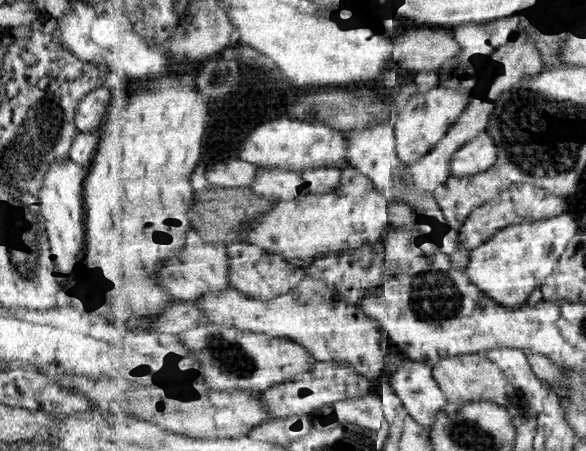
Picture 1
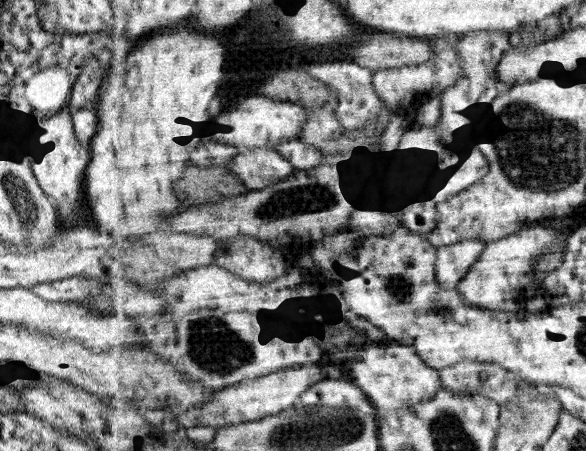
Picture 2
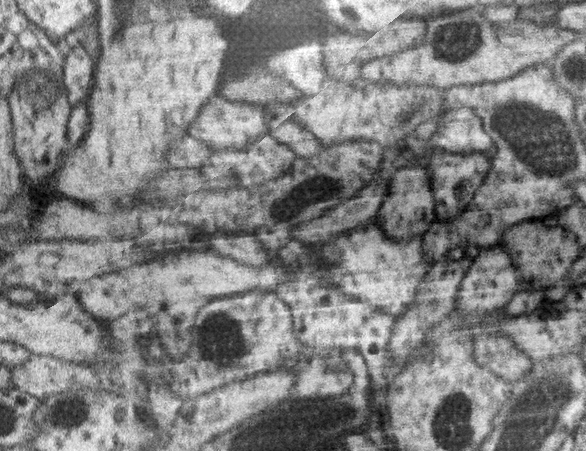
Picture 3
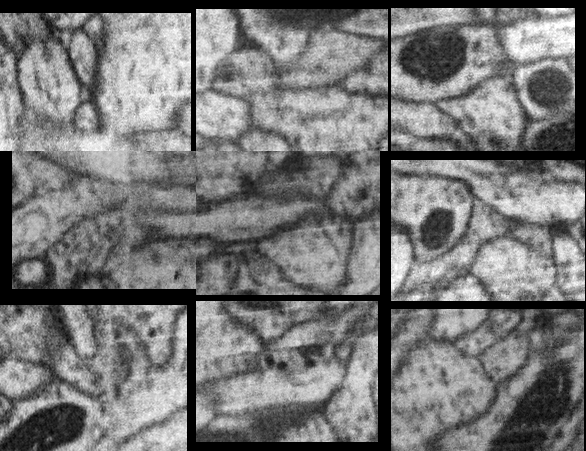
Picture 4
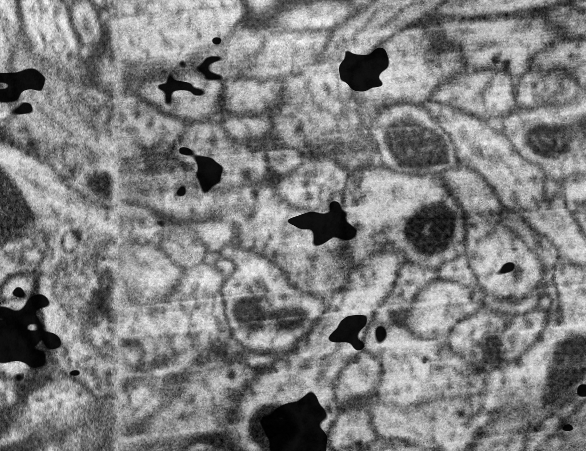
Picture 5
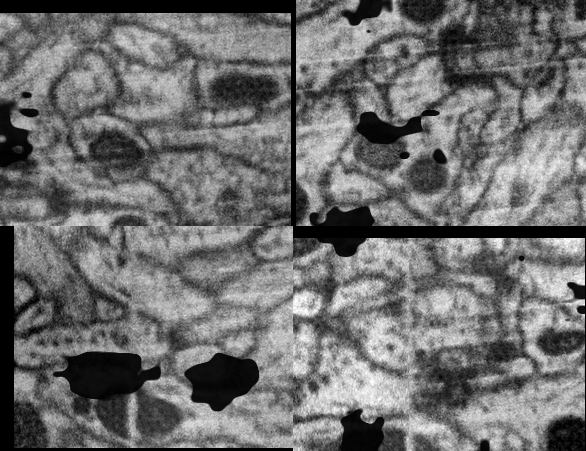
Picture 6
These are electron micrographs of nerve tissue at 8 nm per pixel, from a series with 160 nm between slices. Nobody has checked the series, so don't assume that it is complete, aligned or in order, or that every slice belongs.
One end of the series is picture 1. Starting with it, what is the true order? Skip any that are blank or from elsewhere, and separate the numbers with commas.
1, 2, 3, 4, 5, 6

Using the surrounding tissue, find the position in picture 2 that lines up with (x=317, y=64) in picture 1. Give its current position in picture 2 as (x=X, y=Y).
(x=317, y=52)

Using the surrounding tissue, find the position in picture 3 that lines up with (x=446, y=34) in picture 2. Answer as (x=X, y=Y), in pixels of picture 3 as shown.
(x=457, y=25)

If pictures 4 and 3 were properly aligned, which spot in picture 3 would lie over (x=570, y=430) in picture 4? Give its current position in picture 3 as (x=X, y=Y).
(x=583, y=413)

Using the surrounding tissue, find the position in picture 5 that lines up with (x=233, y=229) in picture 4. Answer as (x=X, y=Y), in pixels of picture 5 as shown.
(x=244, y=236)

